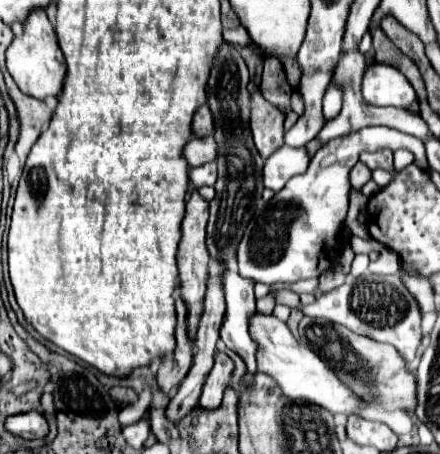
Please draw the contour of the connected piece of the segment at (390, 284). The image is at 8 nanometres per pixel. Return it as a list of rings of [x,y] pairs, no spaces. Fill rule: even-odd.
[[[362,275],[342,287],[318,297],[312,305],[300,307],[308,317],[320,317],[340,323],[354,333],[394,345],[406,361],[412,361],[422,341],[422,313],[416,299],[410,295],[400,275]]]

